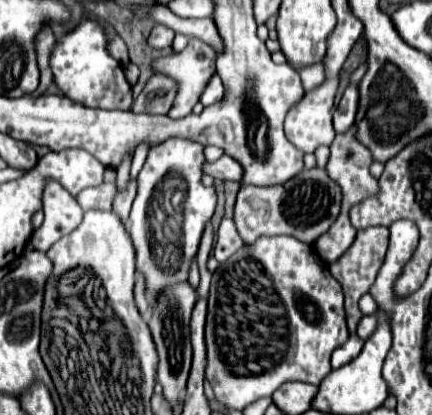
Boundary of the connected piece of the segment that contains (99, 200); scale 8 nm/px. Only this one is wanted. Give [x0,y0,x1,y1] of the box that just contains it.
[77,183,117,211]

